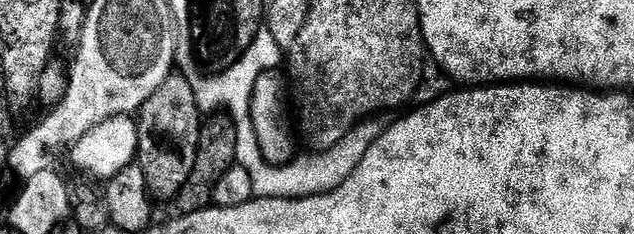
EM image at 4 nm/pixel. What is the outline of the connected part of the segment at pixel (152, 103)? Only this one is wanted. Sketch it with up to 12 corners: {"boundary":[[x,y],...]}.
{"boundary":[[164,84],[137,119],[136,164],[155,203],[192,176],[204,137],[191,85]]}

